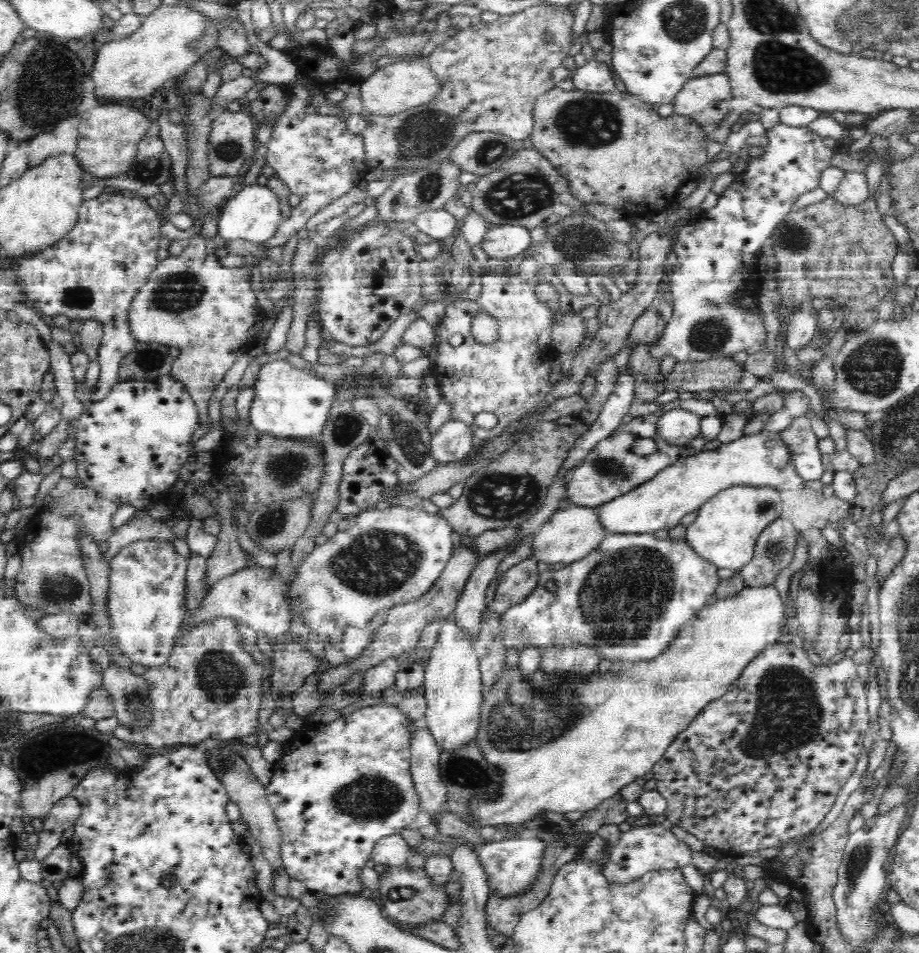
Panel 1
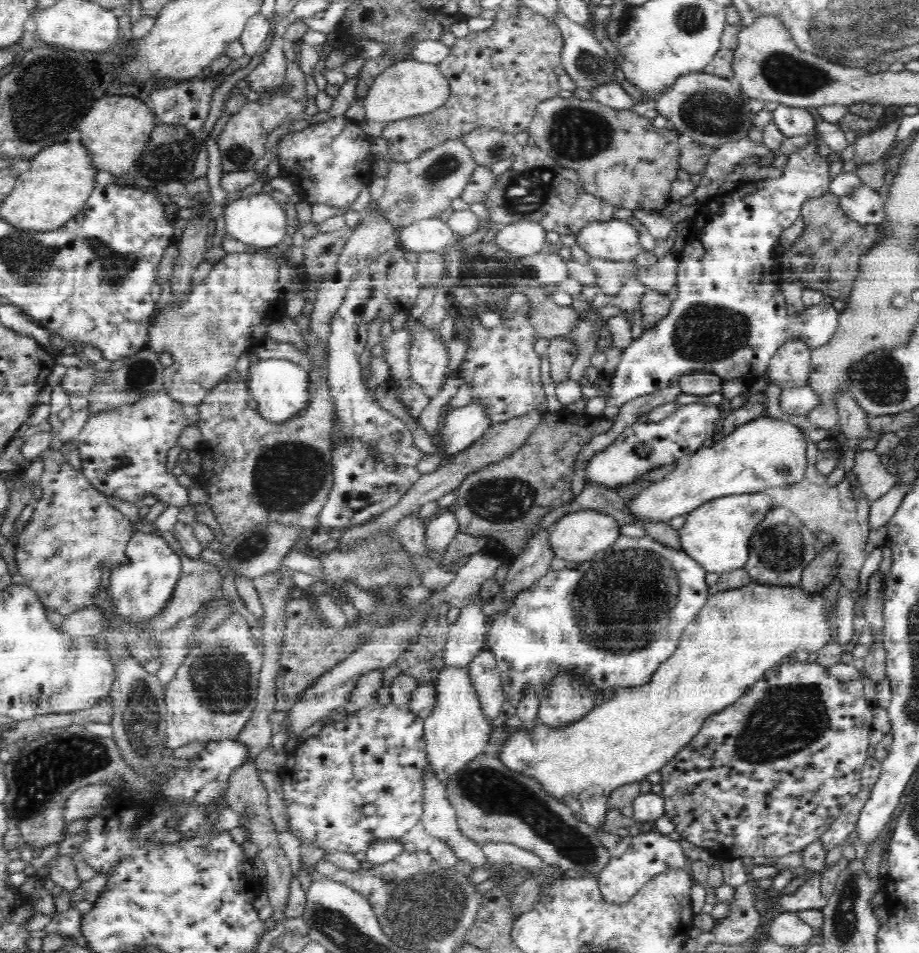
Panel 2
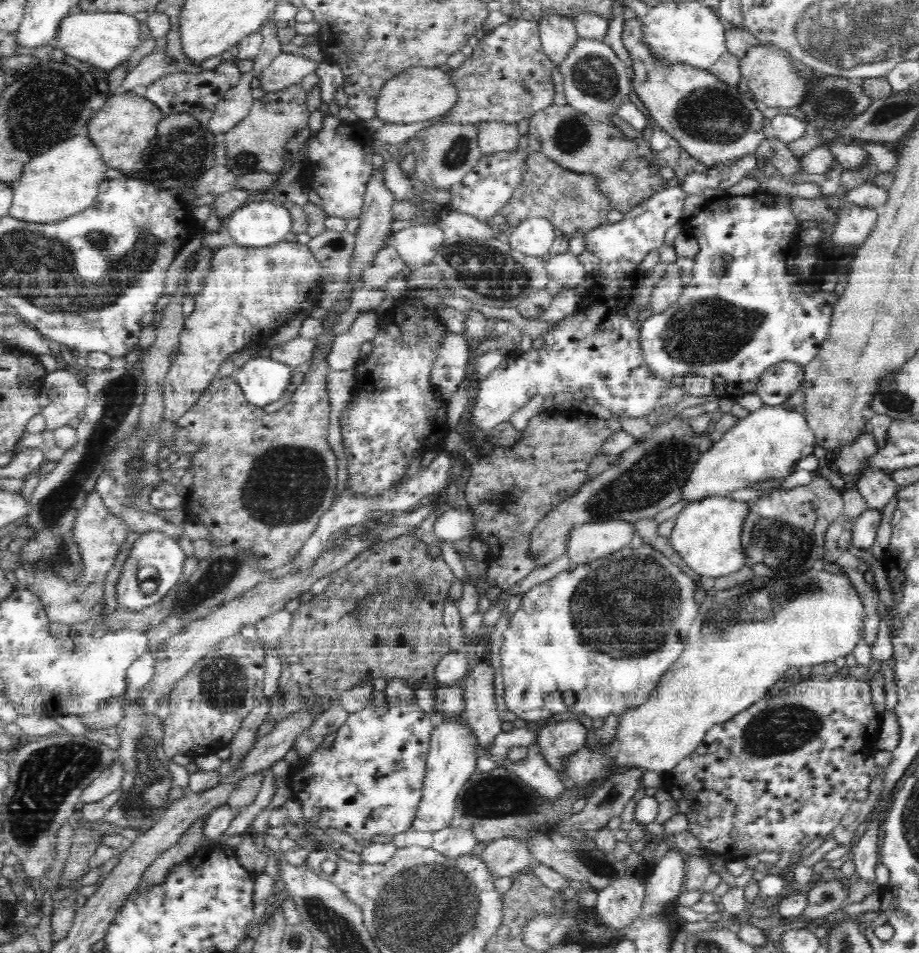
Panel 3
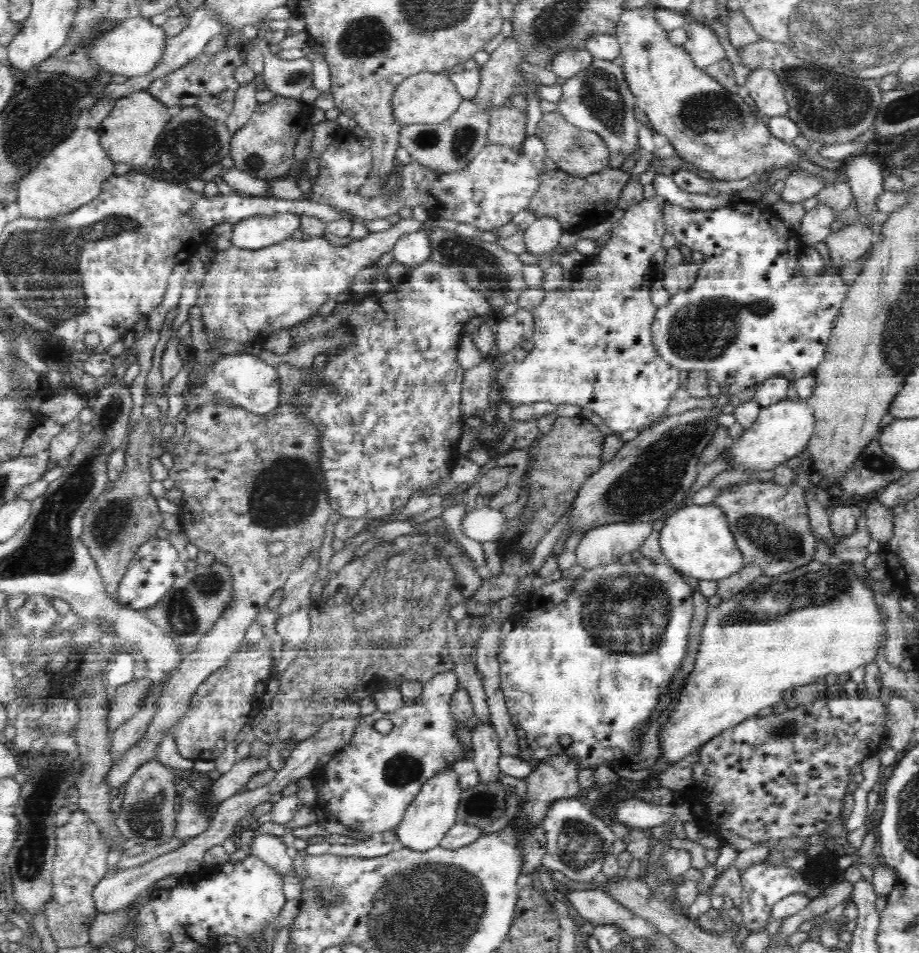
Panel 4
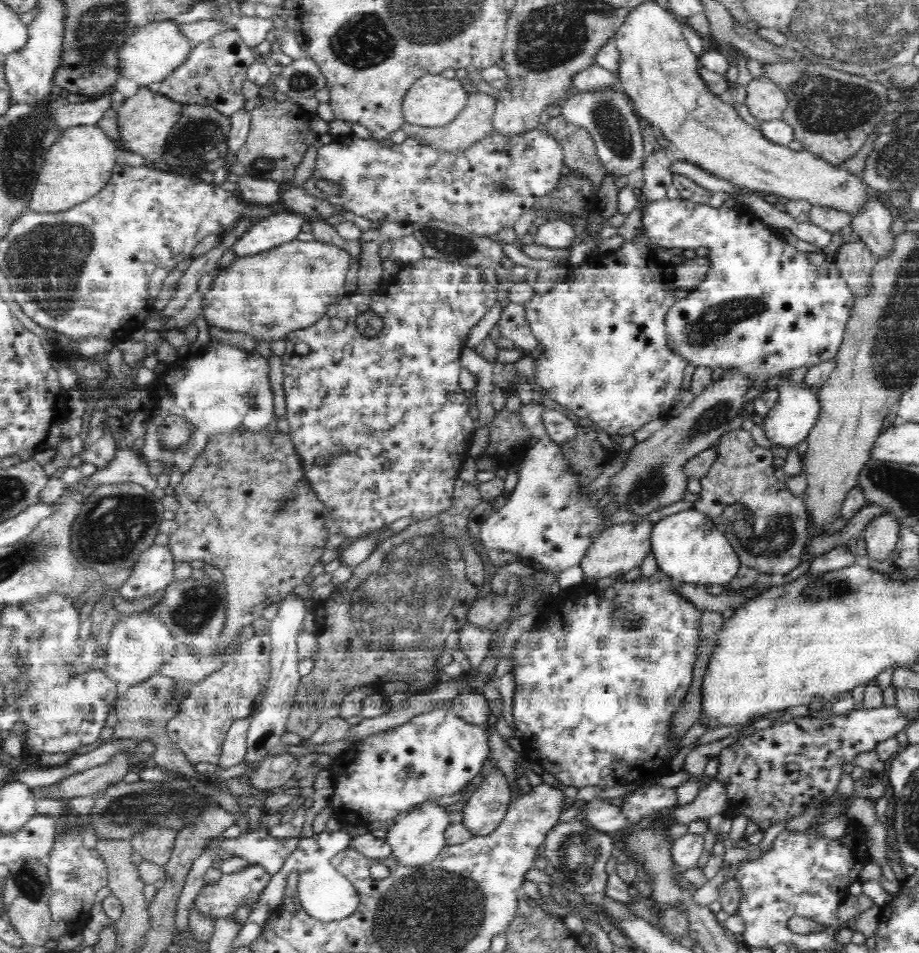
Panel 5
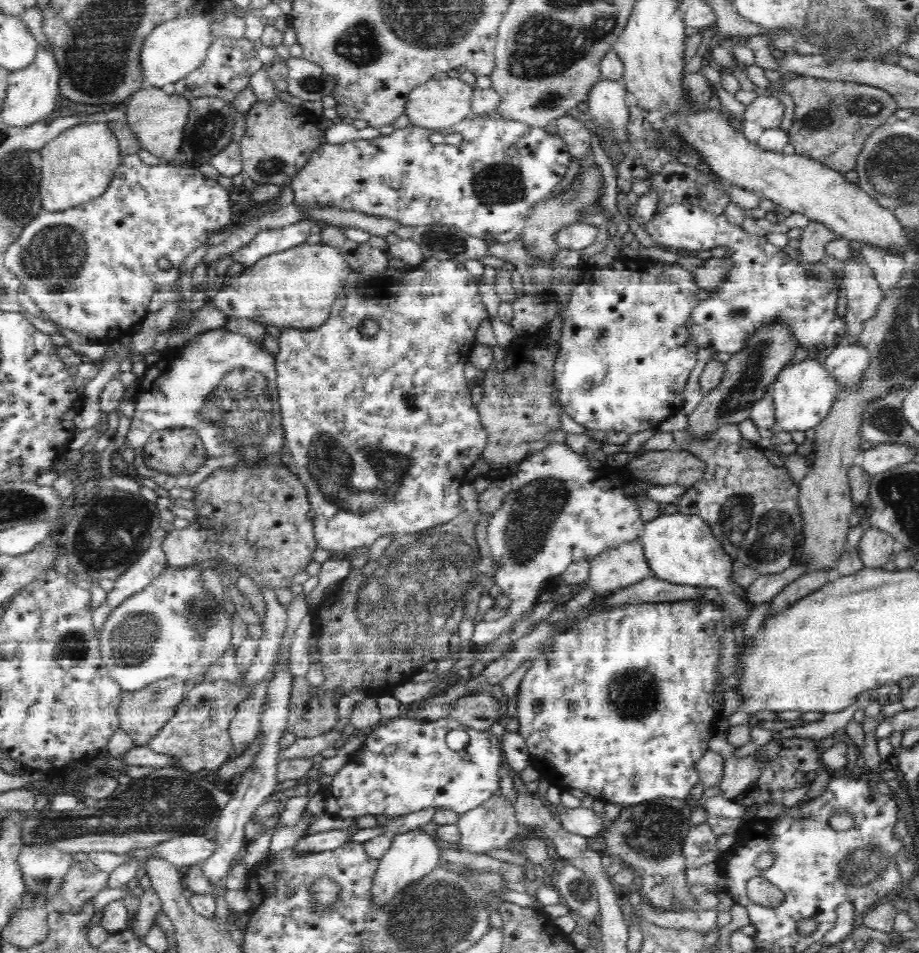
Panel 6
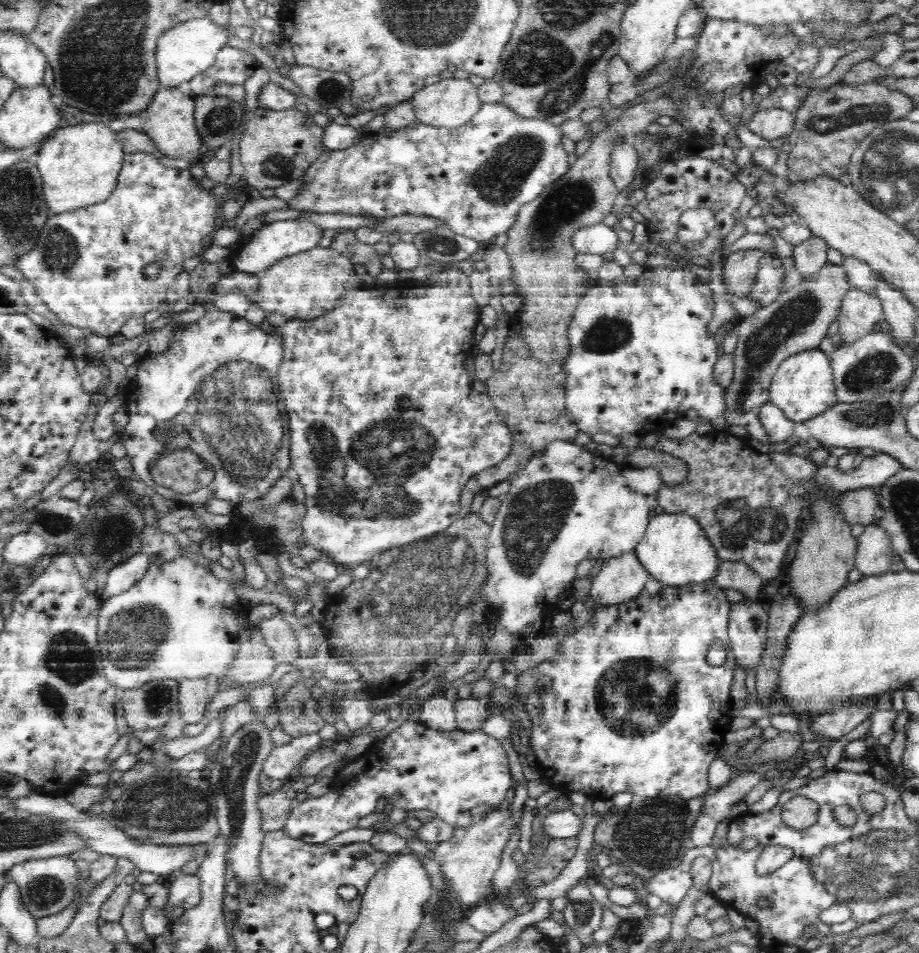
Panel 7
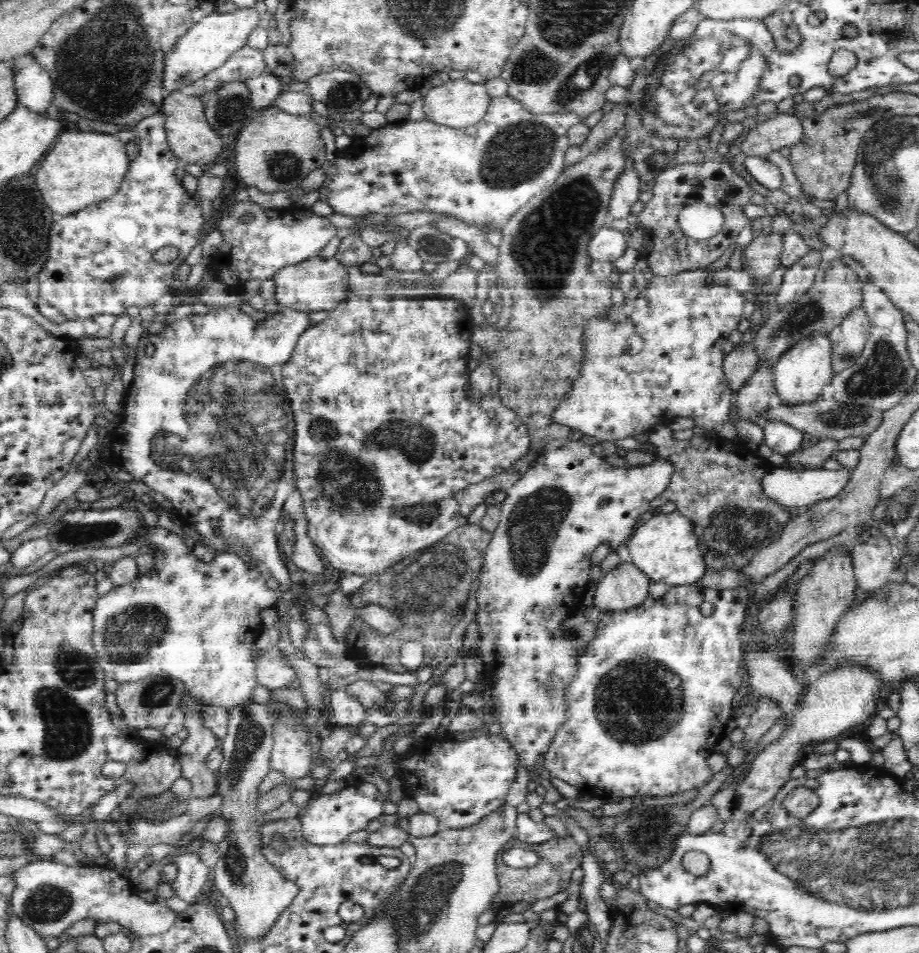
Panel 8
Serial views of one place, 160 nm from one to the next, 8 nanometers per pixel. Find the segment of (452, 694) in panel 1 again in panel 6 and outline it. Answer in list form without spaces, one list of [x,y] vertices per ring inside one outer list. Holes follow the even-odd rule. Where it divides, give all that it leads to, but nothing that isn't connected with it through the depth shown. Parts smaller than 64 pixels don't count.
[[[410,830],[410,832],[394,836],[392,846],[379,859],[378,869],[375,870],[371,886],[371,900],[374,900],[376,905],[389,904],[402,889],[412,882],[416,883],[418,880],[422,880],[424,876],[428,876],[428,873],[438,867],[438,862],[440,862],[438,858],[440,858],[440,848],[425,831]]]

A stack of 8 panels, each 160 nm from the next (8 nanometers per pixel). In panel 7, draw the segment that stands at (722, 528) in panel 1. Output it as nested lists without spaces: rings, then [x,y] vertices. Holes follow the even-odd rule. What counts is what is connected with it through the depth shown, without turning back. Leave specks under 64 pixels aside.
[[[664,512],[651,518],[645,538],[633,552],[652,578],[663,586],[679,587],[692,583],[711,582],[721,562],[716,555],[716,548],[704,535],[699,522],[683,513]],[[754,601],[733,604],[727,626],[731,644],[731,656],[745,672],[754,672],[762,660],[766,634],[768,634],[768,612]]]

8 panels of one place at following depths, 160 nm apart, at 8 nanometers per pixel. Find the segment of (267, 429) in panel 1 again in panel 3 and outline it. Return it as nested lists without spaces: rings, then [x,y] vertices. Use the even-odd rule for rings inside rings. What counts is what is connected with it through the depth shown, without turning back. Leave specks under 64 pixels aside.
[[[263,354],[252,356],[241,368],[235,369],[232,376],[246,400],[263,408],[282,398],[286,386],[290,384],[290,372],[290,366]]]

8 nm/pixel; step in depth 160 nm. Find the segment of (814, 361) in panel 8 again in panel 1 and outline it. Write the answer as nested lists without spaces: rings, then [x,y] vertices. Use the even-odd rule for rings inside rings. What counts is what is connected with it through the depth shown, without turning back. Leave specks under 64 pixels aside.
[[[760,431],[752,435],[743,434],[733,442],[690,455],[664,468],[651,480],[604,504],[600,512],[600,523],[608,535],[653,534],[656,530],[679,525],[686,514],[698,511],[717,493],[734,485],[804,491],[804,482],[790,461],[790,449],[780,433]]]

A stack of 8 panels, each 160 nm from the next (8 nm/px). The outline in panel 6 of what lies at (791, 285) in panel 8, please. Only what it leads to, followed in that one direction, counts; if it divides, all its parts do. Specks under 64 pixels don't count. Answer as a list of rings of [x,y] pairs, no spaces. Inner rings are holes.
[[[809,220],[808,226],[804,228],[800,240],[799,252],[802,253],[805,263],[815,263],[827,254],[826,246],[830,240],[834,240],[834,234],[819,222]]]

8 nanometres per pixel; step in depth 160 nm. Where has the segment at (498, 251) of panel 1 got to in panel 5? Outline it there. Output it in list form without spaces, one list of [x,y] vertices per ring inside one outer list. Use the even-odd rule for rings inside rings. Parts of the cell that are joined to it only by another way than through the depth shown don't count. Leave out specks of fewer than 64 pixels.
[[[548,219],[535,234],[535,243],[552,248],[571,248],[579,242],[572,223],[562,219]]]

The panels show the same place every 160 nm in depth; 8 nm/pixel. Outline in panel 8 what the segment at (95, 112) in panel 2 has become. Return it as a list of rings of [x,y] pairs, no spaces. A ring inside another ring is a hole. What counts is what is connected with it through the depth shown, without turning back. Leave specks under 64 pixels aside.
[[[179,90],[172,92],[170,96],[164,98],[160,108],[164,114],[165,132],[169,148],[179,158],[183,164],[198,164],[203,168],[208,168],[222,154],[225,142],[220,134],[209,126],[208,119],[204,115],[204,103],[197,95],[184,95]]]

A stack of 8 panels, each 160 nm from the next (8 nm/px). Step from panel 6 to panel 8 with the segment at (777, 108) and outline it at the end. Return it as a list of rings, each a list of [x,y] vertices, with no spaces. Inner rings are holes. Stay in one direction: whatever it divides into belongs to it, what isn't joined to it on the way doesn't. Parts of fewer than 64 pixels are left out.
[[[777,114],[770,119],[761,118],[757,126],[744,138],[740,148],[744,156],[765,158],[770,152],[799,144],[802,138],[803,127],[796,115]]]

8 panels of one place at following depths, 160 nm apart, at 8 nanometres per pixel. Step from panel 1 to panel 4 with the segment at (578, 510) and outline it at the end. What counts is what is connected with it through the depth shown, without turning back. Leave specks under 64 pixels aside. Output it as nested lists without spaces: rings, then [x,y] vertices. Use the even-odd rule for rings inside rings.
[[[656,522],[613,523],[588,530],[576,548],[576,562],[585,570],[597,565],[612,564],[620,561],[625,554],[632,554],[644,544]]]

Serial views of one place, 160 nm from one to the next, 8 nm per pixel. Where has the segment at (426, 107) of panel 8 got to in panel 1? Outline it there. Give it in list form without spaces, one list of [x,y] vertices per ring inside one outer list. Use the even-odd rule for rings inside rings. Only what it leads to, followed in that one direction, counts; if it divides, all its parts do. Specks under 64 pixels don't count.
[[[426,59],[400,60],[382,66],[360,84],[360,97],[364,103],[365,112],[380,116],[392,116],[398,112],[410,110],[428,104],[440,92],[440,83],[433,75]]]

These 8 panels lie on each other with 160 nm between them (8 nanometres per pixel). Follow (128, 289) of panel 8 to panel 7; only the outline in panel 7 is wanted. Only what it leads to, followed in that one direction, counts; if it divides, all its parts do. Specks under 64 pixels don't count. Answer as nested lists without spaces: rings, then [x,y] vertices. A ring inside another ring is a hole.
[[[146,151],[124,155],[117,184],[108,198],[50,216],[36,244],[24,256],[18,256],[14,266],[32,282],[38,297],[63,324],[88,328],[96,335],[110,338],[120,333],[120,328],[132,316],[144,316],[158,309],[166,298],[168,286],[184,271],[184,260],[200,254],[202,238],[214,233],[216,204],[218,198],[210,196],[210,190],[204,190],[204,186],[194,188],[189,170],[186,174],[176,174],[172,167],[161,164],[156,156]],[[156,261],[160,262],[161,269],[152,281],[144,270]]]

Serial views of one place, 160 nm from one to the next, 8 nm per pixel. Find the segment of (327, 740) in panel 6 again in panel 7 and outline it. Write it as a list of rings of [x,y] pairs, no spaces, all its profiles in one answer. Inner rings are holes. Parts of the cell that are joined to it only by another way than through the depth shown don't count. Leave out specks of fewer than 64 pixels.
[[[316,732],[293,738],[287,745],[274,746],[270,750],[271,754],[265,763],[263,773],[272,780],[294,775],[296,769],[308,755],[326,744]]]

